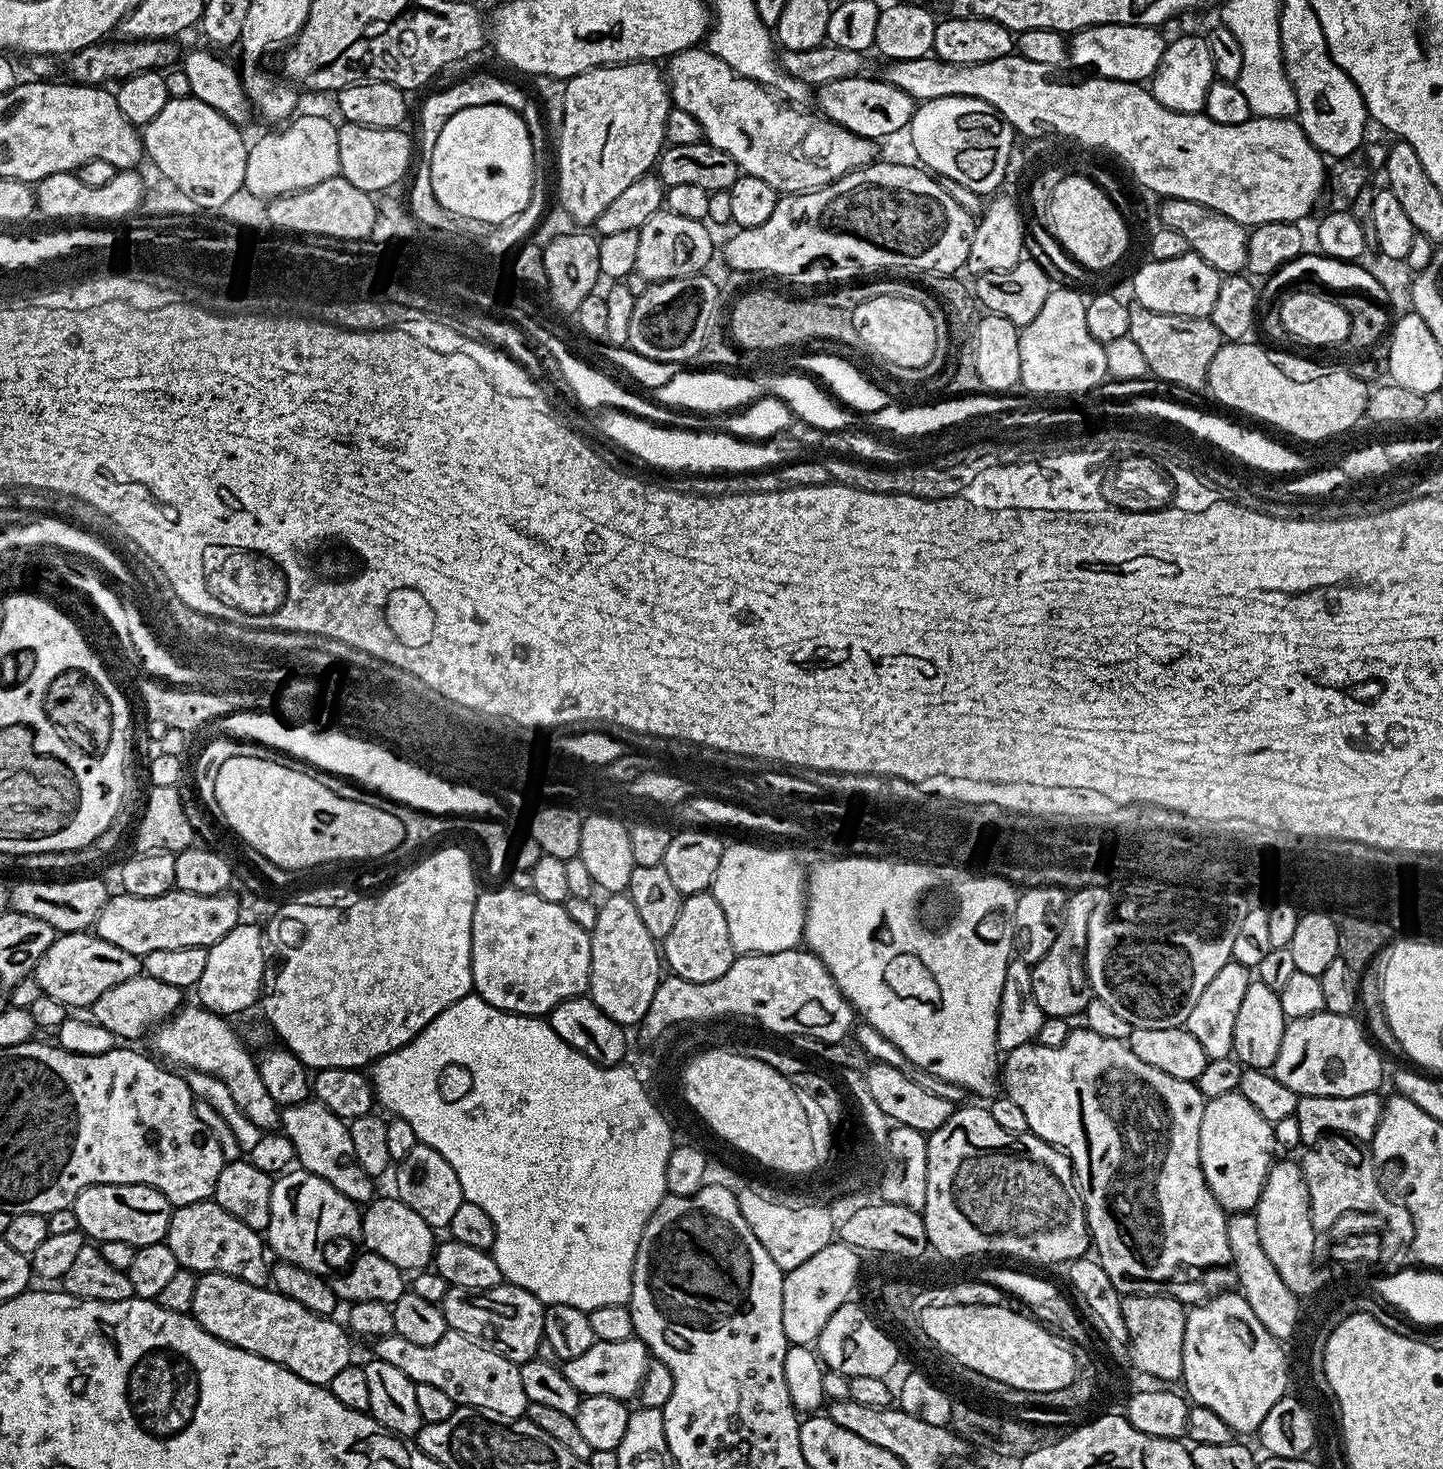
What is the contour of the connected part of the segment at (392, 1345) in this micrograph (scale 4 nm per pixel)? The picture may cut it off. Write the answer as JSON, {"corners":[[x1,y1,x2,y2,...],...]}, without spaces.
{"corners":[[449,1330,434,1342,434,1346,418,1346,393,1334,381,1336,375,1341,374,1348,375,1359,390,1362,390,1366,402,1370,402,1374,416,1385,425,1384,443,1390,458,1406,481,1408,483,1412,502,1414,502,1418,511,1420,521,1419,528,1411,529,1403,526,1390,522,1390,519,1367,492,1348,487,1348,479,1339]]}

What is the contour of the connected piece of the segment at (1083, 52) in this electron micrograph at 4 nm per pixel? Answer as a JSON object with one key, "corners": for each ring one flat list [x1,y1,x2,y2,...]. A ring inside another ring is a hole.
{"corners":[[1095,24,1080,32,1071,33,1067,41,1067,59,1076,68,1087,71,1104,80,1122,82,1147,81,1158,70,1166,40,1159,36,1155,27,1147,24]]}

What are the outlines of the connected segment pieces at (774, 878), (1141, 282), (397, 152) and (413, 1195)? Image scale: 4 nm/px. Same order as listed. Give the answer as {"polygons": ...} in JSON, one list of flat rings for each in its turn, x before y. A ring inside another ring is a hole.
{"polygons":[[[731,844,725,847,718,874,711,889,712,897,726,914,726,926,730,926,730,942,737,953,761,952,774,954,790,950,801,943,806,915,806,872,788,852,776,848,759,848,756,844]],[[1189,250,1182,258,1149,259,1147,263,1137,270,1132,280,1135,303,1158,314,1211,317,1222,276,1201,256]],[[341,123,338,128,340,175,369,194,387,193,400,179,409,175,414,164,414,140,397,128,372,128,370,125]],[[418,1142,414,1150,406,1154,406,1158,398,1161,395,1168,394,1192,398,1199,406,1202,406,1206,410,1206,410,1210,414,1210,414,1214,418,1214,418,1218,426,1221,433,1230,447,1229,450,1218,454,1218,458,1206,465,1202,462,1182,458,1182,458,1174,454,1174,450,1162,446,1162,438,1150]]]}

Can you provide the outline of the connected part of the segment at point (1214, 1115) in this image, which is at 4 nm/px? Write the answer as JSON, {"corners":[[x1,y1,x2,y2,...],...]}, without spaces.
{"corners":[[1238,1090,1205,1103,1200,1131,1200,1168,1225,1213,1252,1212,1260,1200,1278,1152,1272,1125]]}

